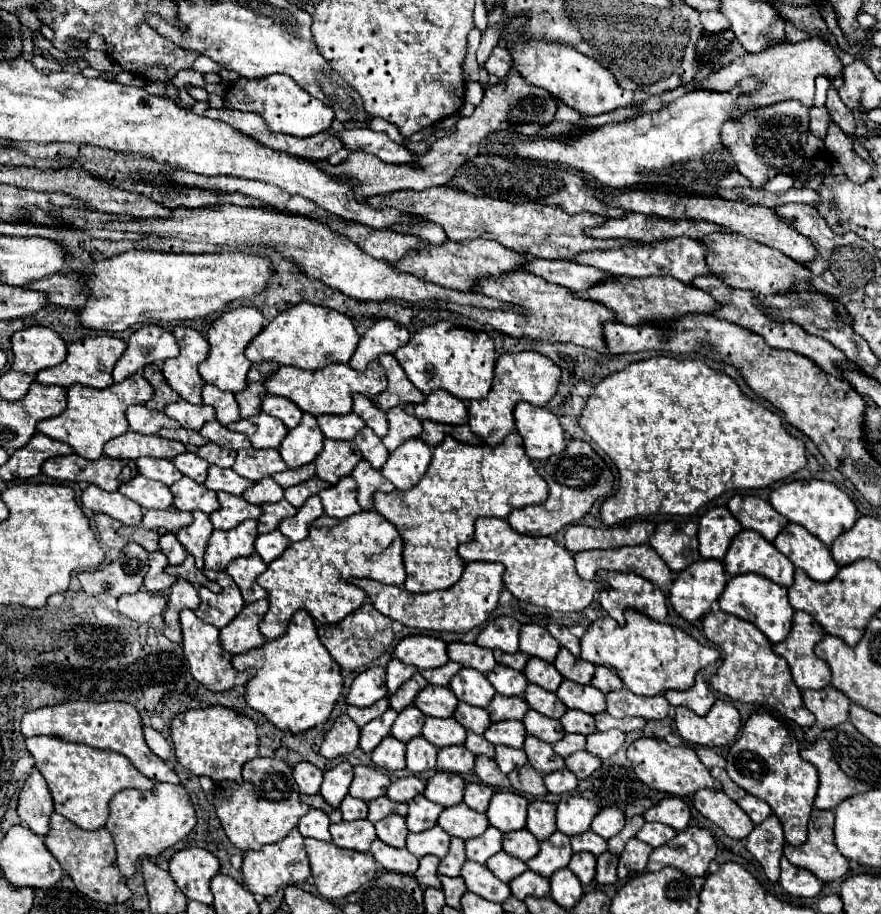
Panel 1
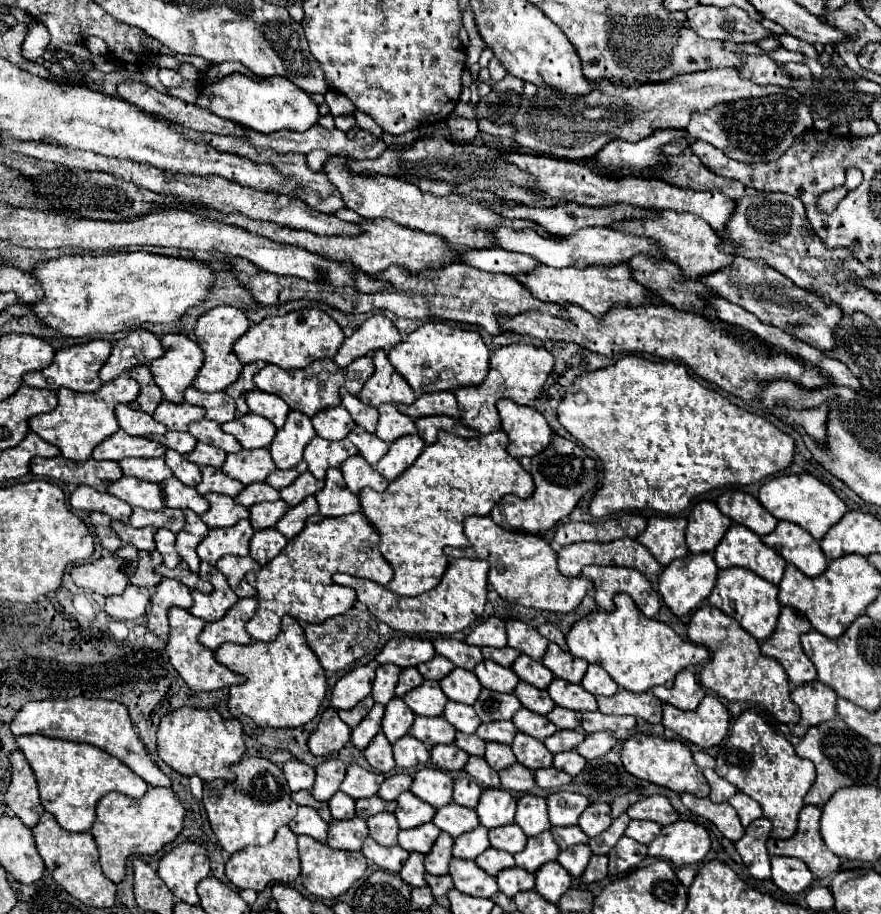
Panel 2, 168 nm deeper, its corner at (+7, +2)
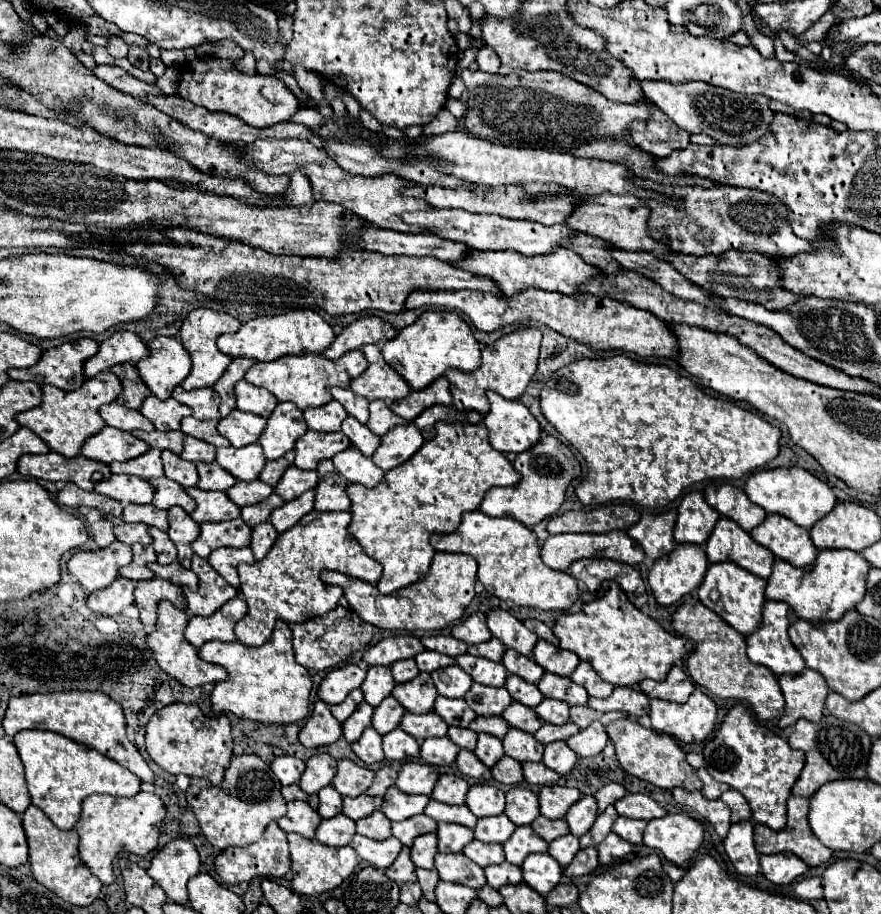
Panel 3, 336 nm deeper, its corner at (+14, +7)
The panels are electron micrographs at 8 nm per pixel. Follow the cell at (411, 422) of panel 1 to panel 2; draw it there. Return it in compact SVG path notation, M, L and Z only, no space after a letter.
M381 404L379 406L379 424L377 424L377 436L383 442L393 442L401 436L415 434L415 422L413 418L401 414L393 404Z

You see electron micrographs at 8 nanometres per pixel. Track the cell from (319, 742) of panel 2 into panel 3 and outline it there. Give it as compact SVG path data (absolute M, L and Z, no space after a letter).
M316 701L310 719L302 727L298 739L304 747L322 747L338 741L342 735L342 725L330 713L324 701Z

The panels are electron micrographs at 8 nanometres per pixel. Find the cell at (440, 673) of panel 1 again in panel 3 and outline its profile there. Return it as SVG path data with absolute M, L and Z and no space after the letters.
M422 651L420 655L414 657L416 663L418 663L418 669L420 671L426 671L426 673L432 673L440 667L448 667L448 665L454 665L454 657L448 657L448 655L442 655L442 653L436 653L436 651Z

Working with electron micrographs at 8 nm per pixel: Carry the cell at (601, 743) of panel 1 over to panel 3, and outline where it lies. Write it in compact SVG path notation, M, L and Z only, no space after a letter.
M594 721L590 727L582 729L580 733L572 735L568 739L568 745L572 751L576 751L580 757L594 757L598 755L608 743L608 735L604 731L604 725L600 721Z

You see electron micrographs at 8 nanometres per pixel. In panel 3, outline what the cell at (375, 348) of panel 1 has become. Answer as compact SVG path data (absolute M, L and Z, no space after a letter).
M362 317L358 321L354 321L352 325L348 325L334 341L332 345L324 351L326 359L338 359L342 357L342 353L358 349L366 343L378 343L382 339L392 339L398 333L394 331L394 327L386 321L382 321L380 317Z

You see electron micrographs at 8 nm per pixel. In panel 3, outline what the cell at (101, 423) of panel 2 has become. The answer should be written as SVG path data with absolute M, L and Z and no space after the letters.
M104 371L96 377L86 379L82 387L74 391L60 391L58 387L42 385L42 403L36 409L18 413L16 421L22 427L32 429L54 453L60 453L70 459L80 453L80 447L88 437L92 437L104 427L104 421L98 415L98 407L102 403L112 403L118 397L118 393L122 393L122 385L112 371Z

